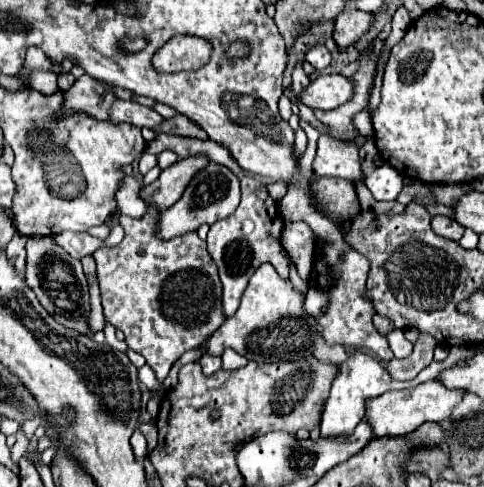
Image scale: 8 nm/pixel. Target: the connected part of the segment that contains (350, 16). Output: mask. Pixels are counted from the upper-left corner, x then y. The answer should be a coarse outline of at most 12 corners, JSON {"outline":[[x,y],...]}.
{"outline":[[348,7],[332,37],[350,47],[370,29],[372,13]]}

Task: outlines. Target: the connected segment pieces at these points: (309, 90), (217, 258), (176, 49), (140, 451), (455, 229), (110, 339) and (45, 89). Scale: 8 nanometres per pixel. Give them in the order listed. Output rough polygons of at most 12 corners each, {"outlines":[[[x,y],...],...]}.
{"outlines":[[[320,75],[296,103],[328,111],[352,95],[350,79]],[[242,175],[238,209],[208,231],[232,317],[252,269],[288,279],[284,223],[268,181]],[[180,35],[154,53],[160,73],[195,71],[209,61],[208,41]],[[140,429],[132,435],[132,449],[136,459],[146,457],[146,437]],[[434,217],[432,229],[452,241],[460,241],[464,227],[450,217]],[[106,323],[106,343],[116,351],[126,353],[128,346],[116,338],[115,327]],[[32,73],[32,85],[42,95],[58,91],[56,73]]]}

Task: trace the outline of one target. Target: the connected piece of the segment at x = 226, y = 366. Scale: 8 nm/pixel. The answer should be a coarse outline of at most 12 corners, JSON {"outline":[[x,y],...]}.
{"outline":[[232,349],[220,355],[222,369],[246,367],[246,357],[234,353]]}

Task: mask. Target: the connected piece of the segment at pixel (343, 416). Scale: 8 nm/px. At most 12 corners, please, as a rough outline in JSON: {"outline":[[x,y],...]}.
{"outline":[[457,346],[414,381],[396,381],[378,359],[354,351],[338,365],[322,435],[348,435],[368,397],[416,387],[466,359]]}

